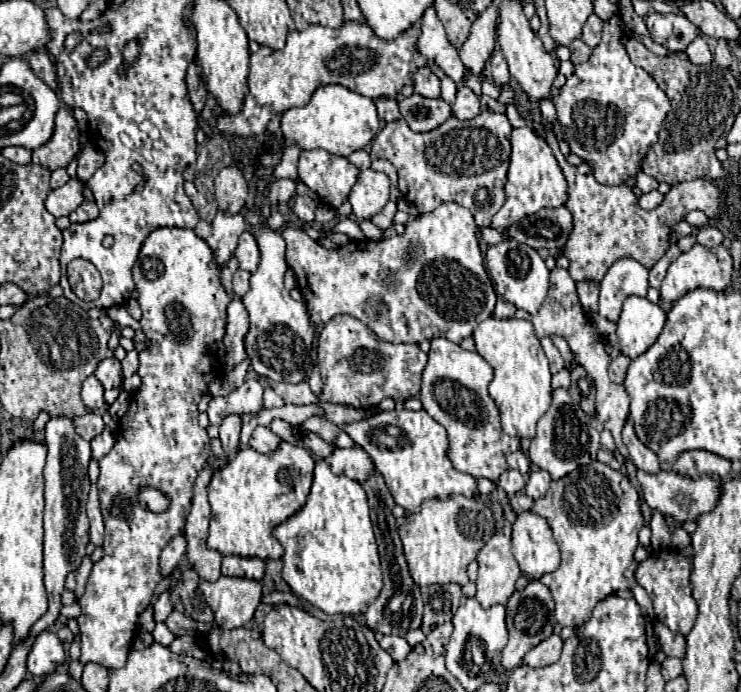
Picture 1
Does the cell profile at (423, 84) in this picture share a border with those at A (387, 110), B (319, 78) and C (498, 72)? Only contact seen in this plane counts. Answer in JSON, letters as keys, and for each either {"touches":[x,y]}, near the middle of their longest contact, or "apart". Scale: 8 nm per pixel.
{"A":"apart","B":{"touches":[423,67]},"C":"apart"}

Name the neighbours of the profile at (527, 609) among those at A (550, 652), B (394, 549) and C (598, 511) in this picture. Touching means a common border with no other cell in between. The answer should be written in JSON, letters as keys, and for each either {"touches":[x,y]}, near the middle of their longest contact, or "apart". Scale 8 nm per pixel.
{"A":{"touches":[534,646]},"B":"apart","C":{"touches":[552,598]}}

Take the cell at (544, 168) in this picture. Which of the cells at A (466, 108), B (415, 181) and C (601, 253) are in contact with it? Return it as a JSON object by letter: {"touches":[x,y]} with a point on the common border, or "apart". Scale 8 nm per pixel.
{"A":"apart","B":{"touches":[505,179]},"C":{"touches":[561,169]}}

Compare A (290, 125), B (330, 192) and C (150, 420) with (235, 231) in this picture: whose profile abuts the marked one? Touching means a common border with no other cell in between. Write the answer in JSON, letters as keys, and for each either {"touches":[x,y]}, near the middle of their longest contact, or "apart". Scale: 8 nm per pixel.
{"A":"apart","B":"apart","C":{"touches":[212,255]}}

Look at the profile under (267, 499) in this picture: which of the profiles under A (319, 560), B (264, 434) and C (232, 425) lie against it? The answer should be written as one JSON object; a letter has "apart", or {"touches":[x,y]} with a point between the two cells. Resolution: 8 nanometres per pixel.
{"A":{"touches":[292,514]},"B":{"touches":[262,452]},"C":{"touches":[235,453]}}

